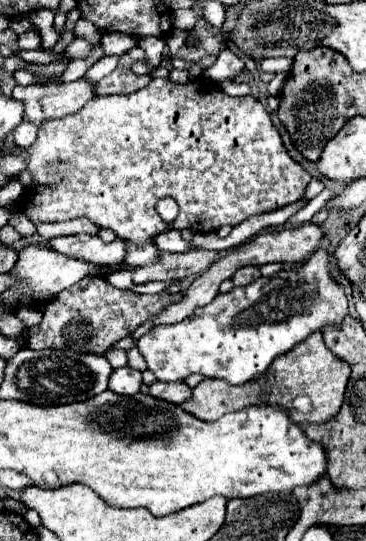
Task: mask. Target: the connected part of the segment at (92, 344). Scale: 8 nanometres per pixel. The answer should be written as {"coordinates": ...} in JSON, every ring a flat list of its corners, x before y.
{"coordinates":[[84,278,80,286,72,286,70,290,62,290,52,302,44,306,44,318,38,326,30,328,28,348,72,348,74,352,94,352,104,354,114,342,126,338,132,328,138,328,140,322,148,320,148,316,164,310,168,304,178,302,182,294,136,294,128,290,118,290,106,284,102,278]]}

